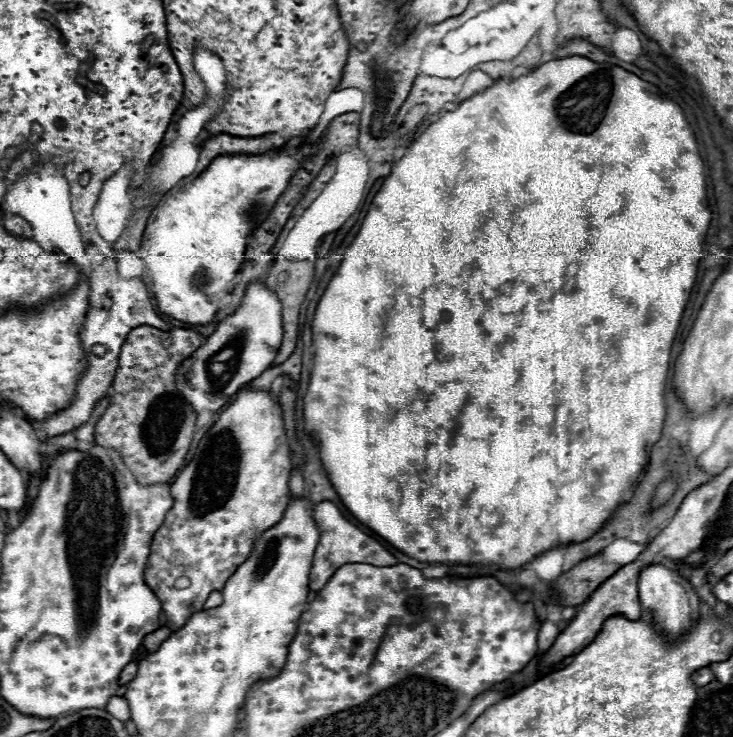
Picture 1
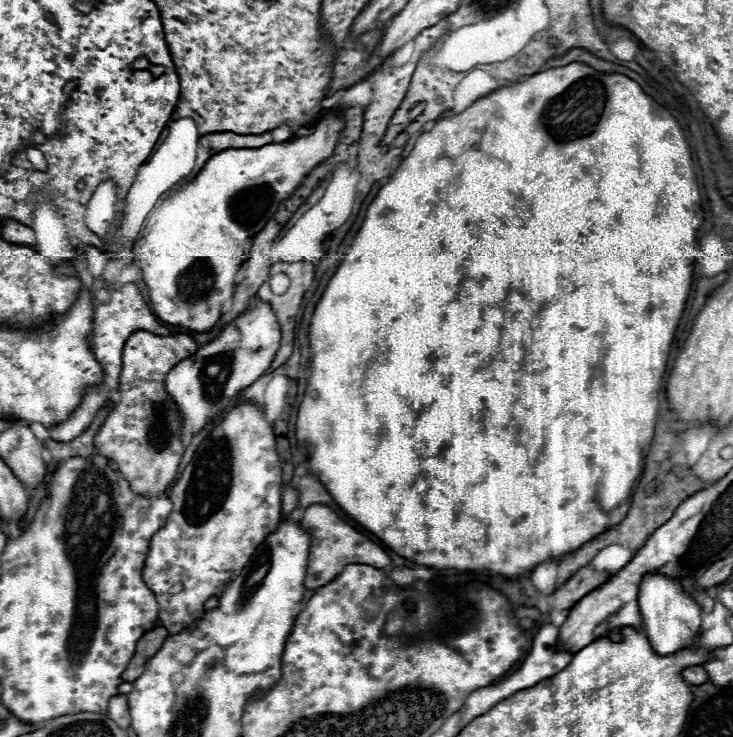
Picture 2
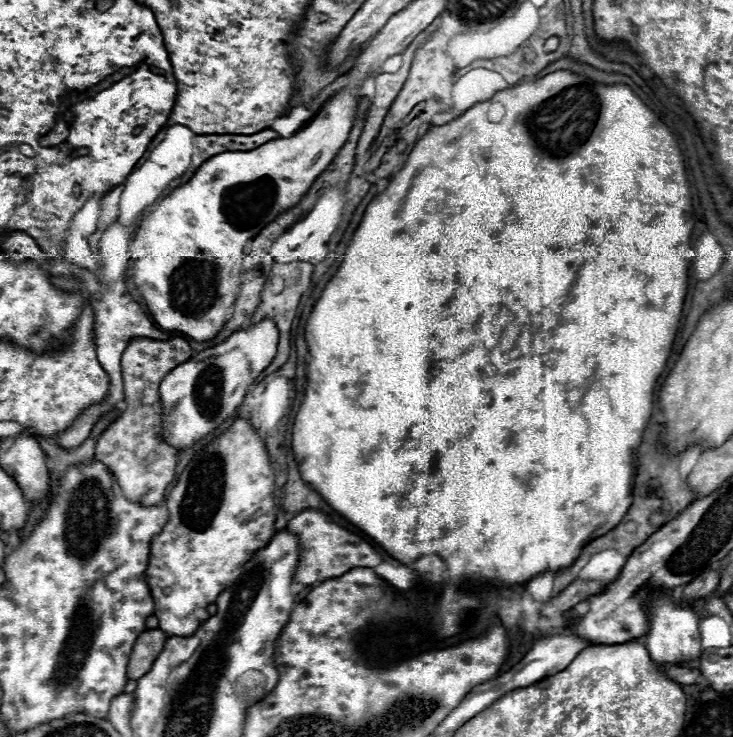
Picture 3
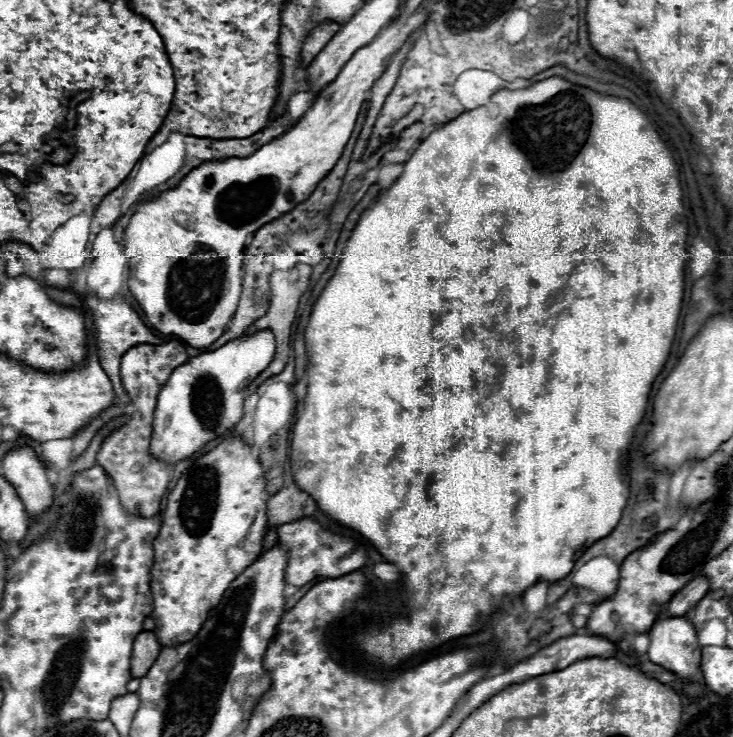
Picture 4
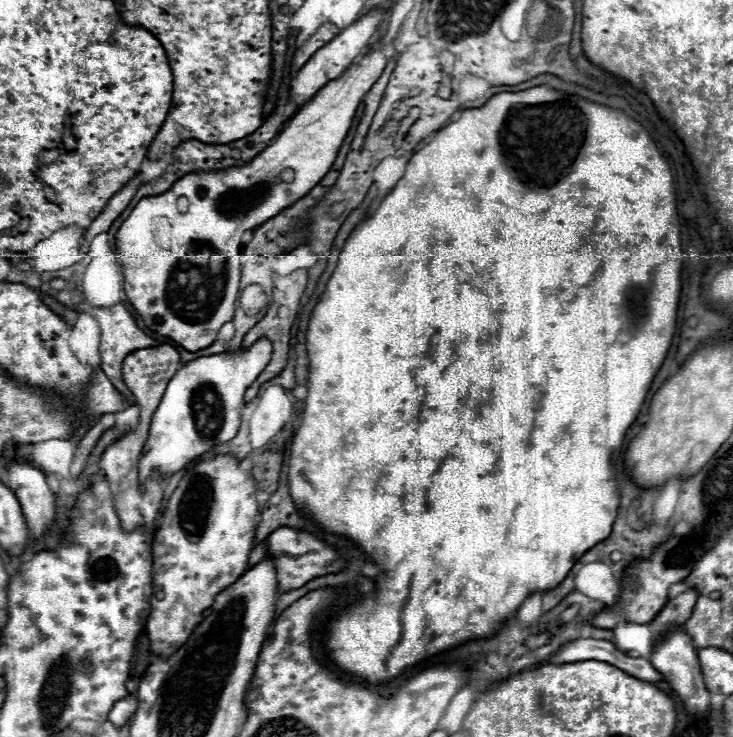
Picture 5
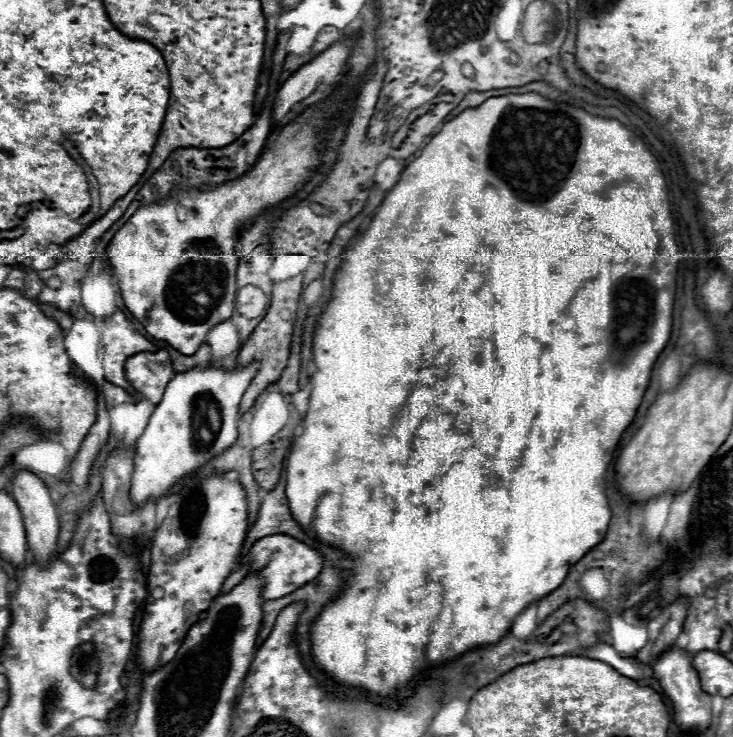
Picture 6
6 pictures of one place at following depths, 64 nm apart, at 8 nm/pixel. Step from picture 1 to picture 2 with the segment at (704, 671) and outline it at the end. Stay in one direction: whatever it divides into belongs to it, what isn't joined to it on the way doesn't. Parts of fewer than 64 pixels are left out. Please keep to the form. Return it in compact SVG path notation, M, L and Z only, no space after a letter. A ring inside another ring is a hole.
M690 666L690 668L684 668L682 670L682 678L688 682L688 684L704 684L708 680L706 672L702 666Z

